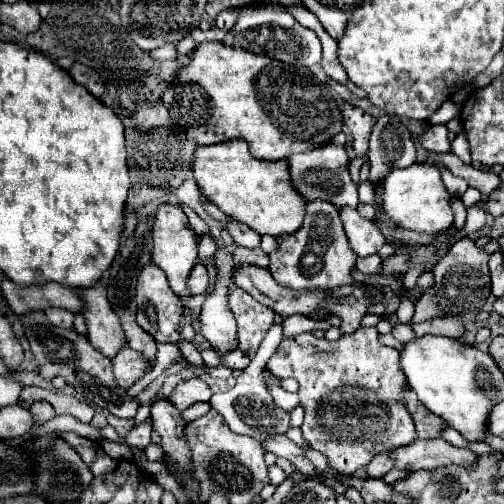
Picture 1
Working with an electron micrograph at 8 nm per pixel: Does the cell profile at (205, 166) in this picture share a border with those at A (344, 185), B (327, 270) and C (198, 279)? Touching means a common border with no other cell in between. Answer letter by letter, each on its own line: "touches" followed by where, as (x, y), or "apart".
A: touches (291, 182)
B: touches (299, 227)
C: apart

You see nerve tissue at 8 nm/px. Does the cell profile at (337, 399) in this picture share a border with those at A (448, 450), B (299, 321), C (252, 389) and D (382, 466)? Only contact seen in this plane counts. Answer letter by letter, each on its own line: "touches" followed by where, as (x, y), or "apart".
A: touches (401, 445)
B: touches (298, 334)
C: touches (274, 352)
D: touches (374, 456)

